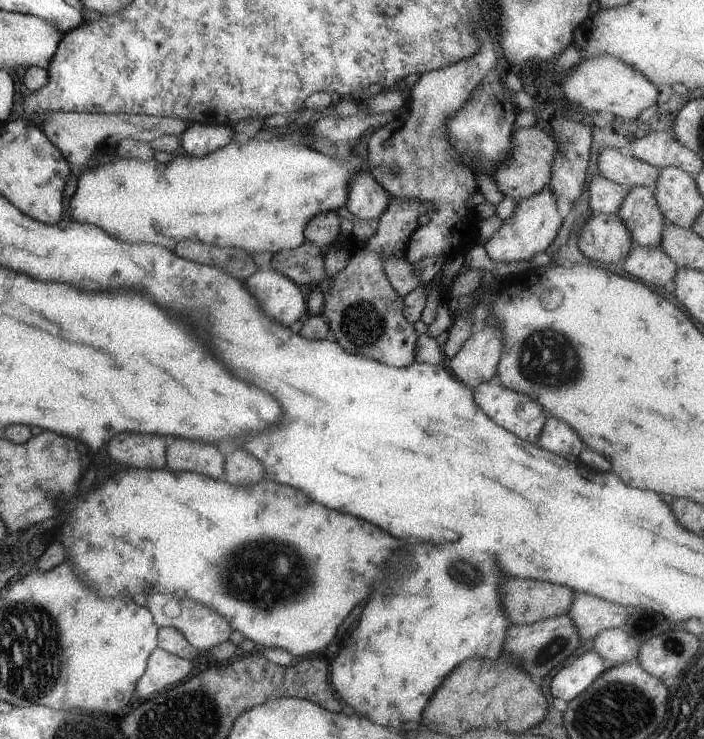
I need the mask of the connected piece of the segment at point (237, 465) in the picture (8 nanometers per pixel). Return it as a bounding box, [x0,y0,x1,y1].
[224,450,263,486]

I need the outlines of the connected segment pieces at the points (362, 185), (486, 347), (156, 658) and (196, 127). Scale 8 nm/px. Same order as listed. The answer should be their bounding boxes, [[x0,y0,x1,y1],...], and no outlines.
[[344,170,391,219],[446,324,501,389],[135,647,193,698],[179,123,235,157]]

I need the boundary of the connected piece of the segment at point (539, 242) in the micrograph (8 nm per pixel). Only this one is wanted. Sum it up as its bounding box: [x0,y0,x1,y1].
[481,185,562,262]

